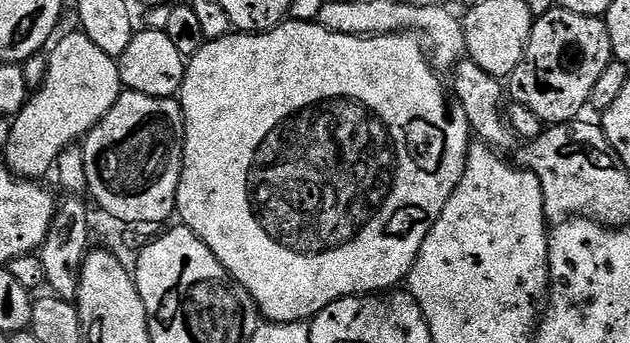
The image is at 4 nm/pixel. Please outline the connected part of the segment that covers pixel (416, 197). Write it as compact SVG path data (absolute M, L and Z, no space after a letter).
M288 19L270 30L269 33L237 32L235 35L229 35L217 41L209 41L187 62L184 70L184 82L178 94L180 109L184 112L184 170L180 176L178 191L176 192L176 213L178 217L184 220L181 221L183 228L194 231L194 235L198 235L198 239L202 239L202 243L206 243L206 247L210 247L210 251L214 251L218 263L222 263L222 267L226 267L229 275L242 287L246 287L246 291L250 291L254 303L260 309L260 316L265 322L274 325L294 323L295 321L308 323L311 322L312 318L317 317L323 309L330 307L330 303L334 303L338 299L379 295L385 291L395 290L399 286L396 285L399 281L400 284L407 282L408 277L412 274L418 255L422 251L422 243L426 243L426 235L430 235L434 223L438 223L450 195L454 195L454 191L466 171L468 147L474 141L474 134L468 127L466 111L462 111L462 107L450 96L449 86L445 82L444 85L440 82L441 74L434 68L422 41L422 46L420 46L420 41L421 38L413 32L387 33L384 37L351 37L350 35L335 33L311 21Z

